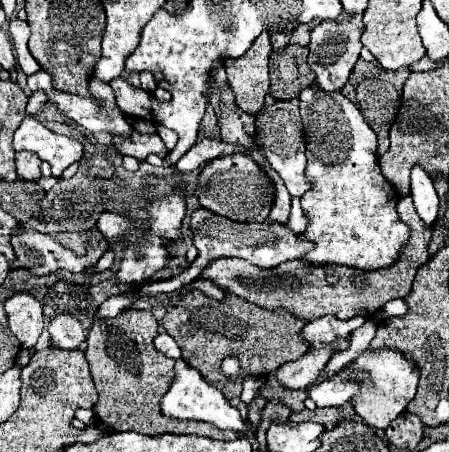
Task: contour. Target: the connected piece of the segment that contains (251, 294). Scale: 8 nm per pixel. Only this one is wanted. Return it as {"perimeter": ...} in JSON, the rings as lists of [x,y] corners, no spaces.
{"perimeter":[[[404,196],[398,200],[398,214],[402,222],[408,222],[412,228],[410,244],[404,248],[404,254],[400,256],[400,262],[392,264],[392,268],[382,270],[356,270],[348,266],[338,264],[312,264],[302,260],[284,262],[276,268],[264,270],[260,266],[254,266],[242,258],[220,258],[212,262],[200,278],[206,278],[214,282],[224,292],[232,292],[252,304],[258,304],[268,310],[286,308],[296,316],[314,320],[326,314],[332,314],[340,320],[348,320],[354,316],[370,318],[374,312],[378,312],[388,300],[392,298],[404,298],[410,292],[410,286],[414,282],[416,270],[428,262],[428,244],[432,238],[432,228],[424,226],[424,222],[418,218],[412,198]]]}

